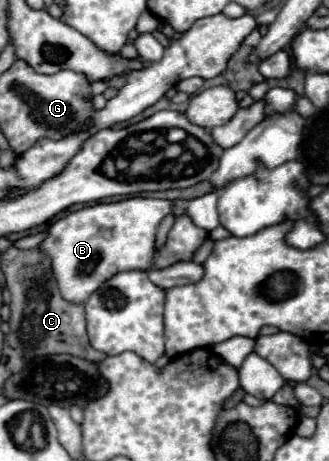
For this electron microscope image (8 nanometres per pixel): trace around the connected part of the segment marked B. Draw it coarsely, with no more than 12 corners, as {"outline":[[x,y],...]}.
{"outline":[[174,200],[70,212],[42,248],[68,302],[148,270]]}

